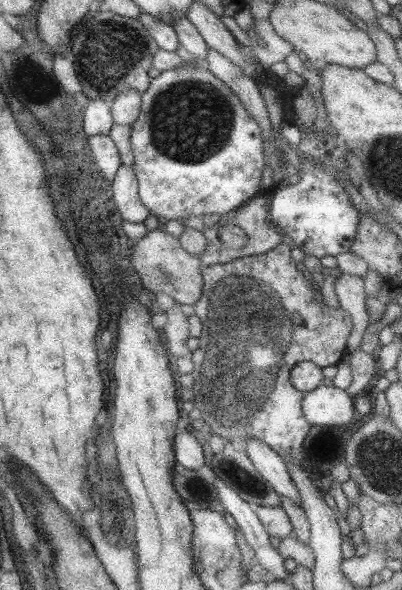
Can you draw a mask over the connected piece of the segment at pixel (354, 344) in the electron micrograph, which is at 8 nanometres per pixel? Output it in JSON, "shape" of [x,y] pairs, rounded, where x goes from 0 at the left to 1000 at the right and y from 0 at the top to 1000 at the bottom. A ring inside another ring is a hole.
{"shape":[[[848,463],[831,469],[831,495],[843,519],[873,536],[878,551],[868,575],[861,576],[861,598],[893,593],[898,573],[920,549],[918,532],[908,520],[908,492],[896,468]]]}

